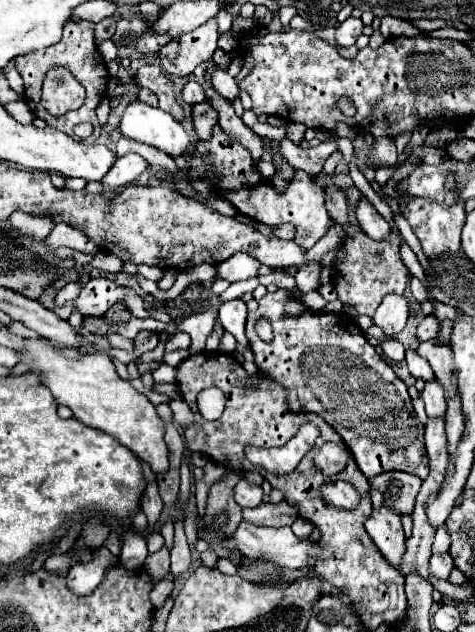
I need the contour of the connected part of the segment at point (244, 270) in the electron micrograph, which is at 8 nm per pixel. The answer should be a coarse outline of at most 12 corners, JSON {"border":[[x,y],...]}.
{"border":[[240,253],[216,265],[216,279],[256,277],[260,263]]}

